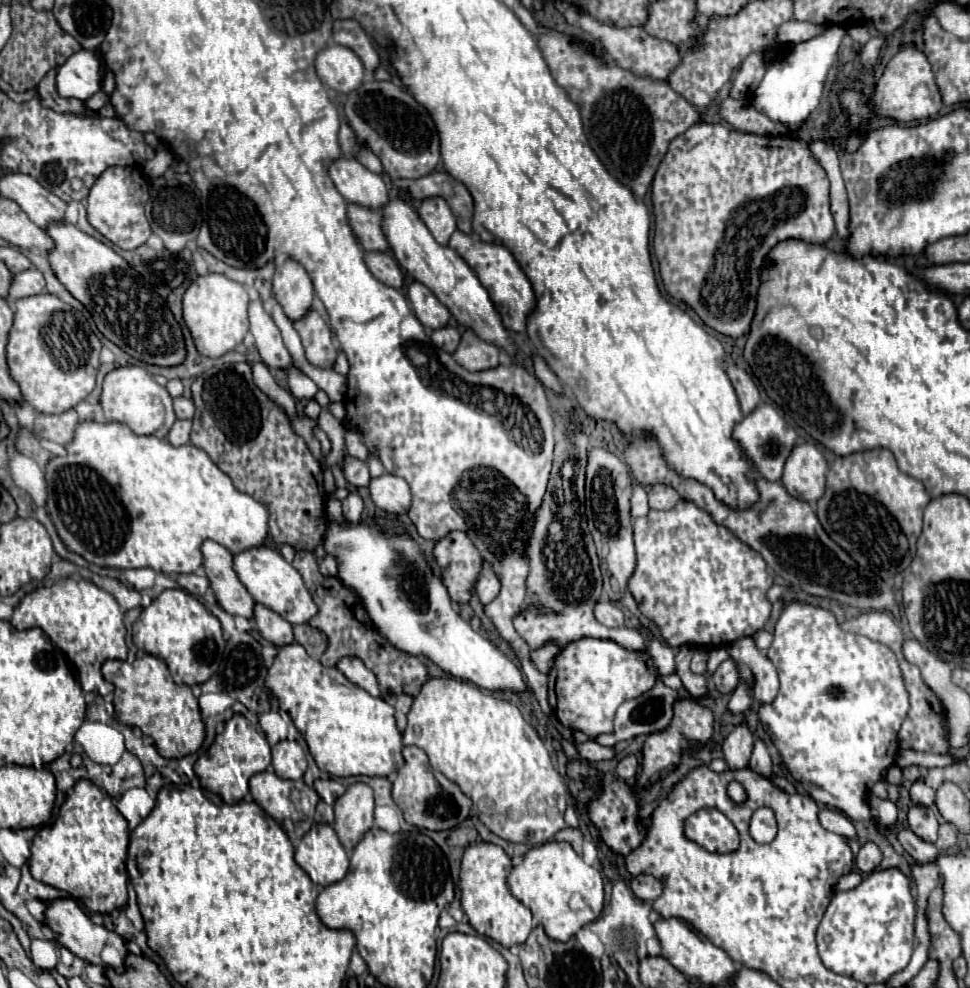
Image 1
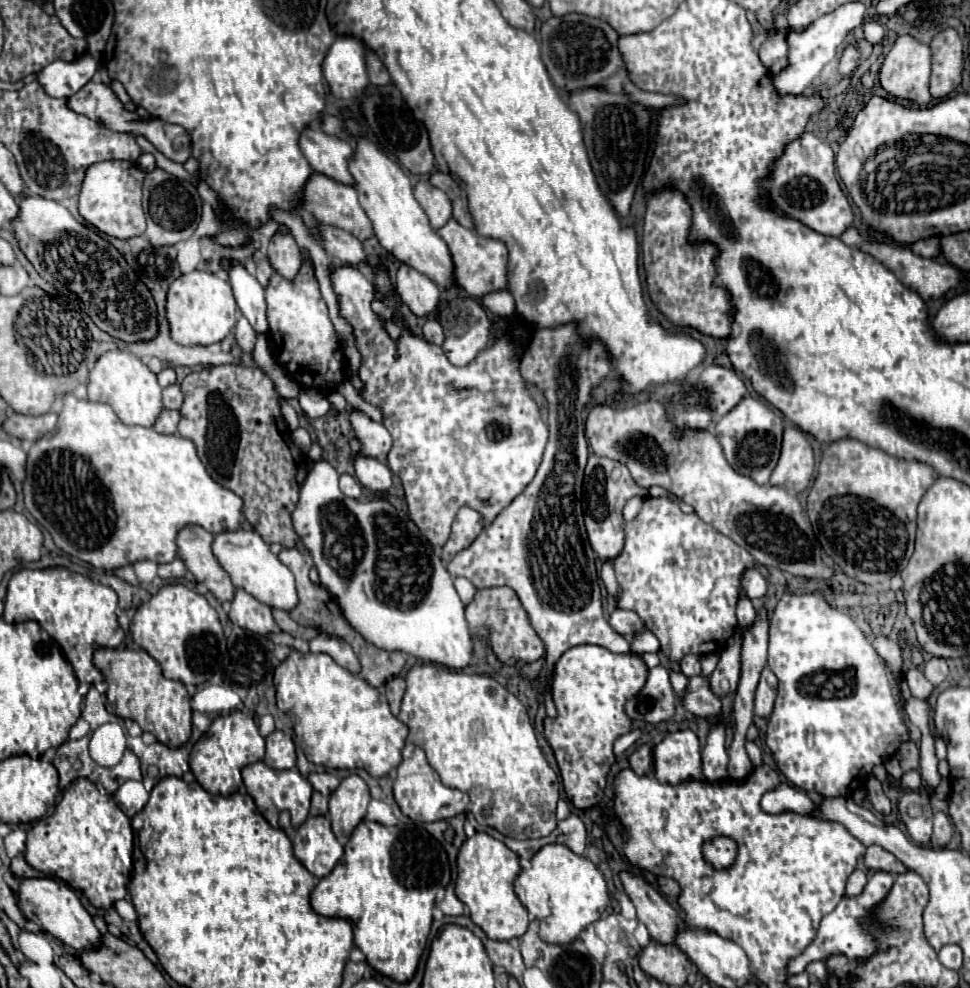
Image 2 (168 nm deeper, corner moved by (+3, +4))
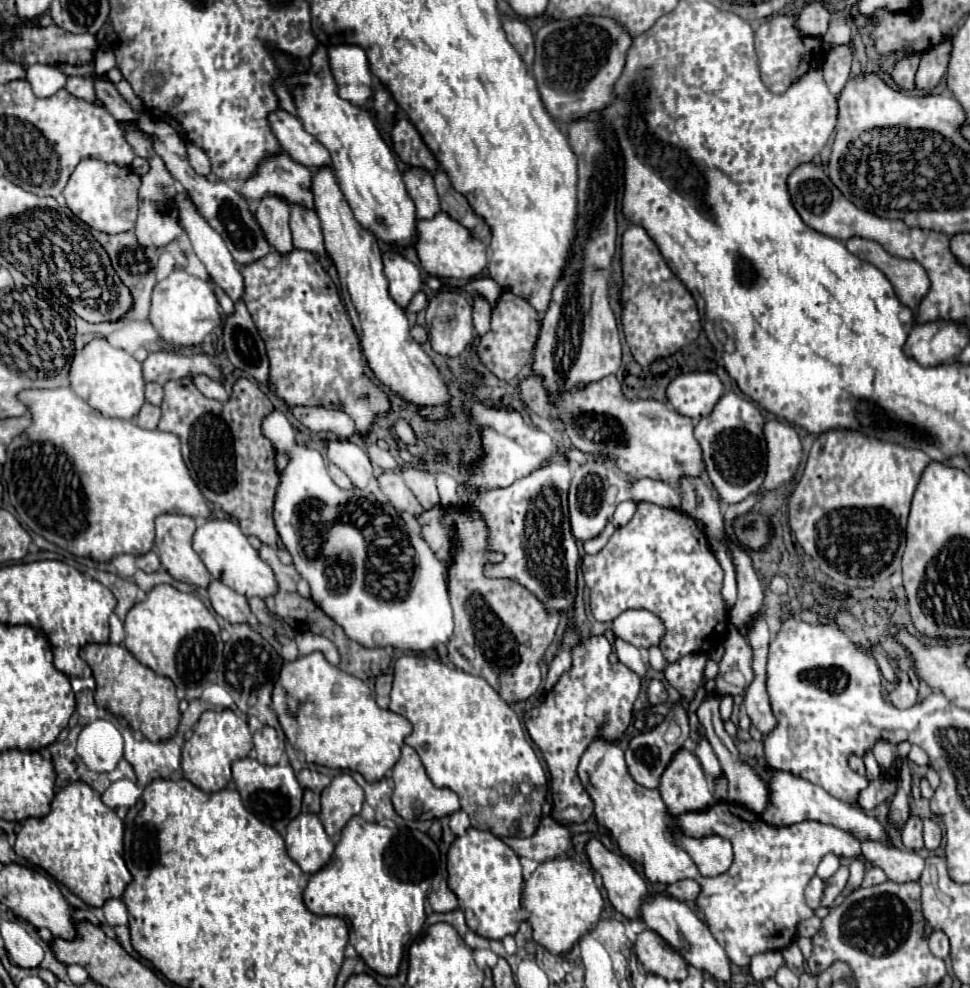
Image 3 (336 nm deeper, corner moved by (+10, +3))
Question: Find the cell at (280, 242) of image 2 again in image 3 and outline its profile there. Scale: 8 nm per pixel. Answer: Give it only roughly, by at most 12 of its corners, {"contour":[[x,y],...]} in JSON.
{"contour":[[277,196],[263,198],[255,218],[273,250],[293,250],[291,210]]}

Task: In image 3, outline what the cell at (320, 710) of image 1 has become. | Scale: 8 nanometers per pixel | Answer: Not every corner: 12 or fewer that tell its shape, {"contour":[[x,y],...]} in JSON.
{"contour":[[321,652],[285,662],[271,698],[309,764],[367,782],[411,722]]}

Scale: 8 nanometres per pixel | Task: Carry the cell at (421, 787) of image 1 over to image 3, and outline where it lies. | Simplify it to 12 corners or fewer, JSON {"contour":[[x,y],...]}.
{"contour":[[407,744],[393,766],[391,802],[403,820],[459,810],[459,796],[435,788]]}

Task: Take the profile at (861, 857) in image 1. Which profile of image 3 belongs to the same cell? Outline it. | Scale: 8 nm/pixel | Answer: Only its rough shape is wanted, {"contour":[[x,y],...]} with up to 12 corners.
{"contour":[[861,842],[865,860],[899,884],[919,880],[923,856]]}

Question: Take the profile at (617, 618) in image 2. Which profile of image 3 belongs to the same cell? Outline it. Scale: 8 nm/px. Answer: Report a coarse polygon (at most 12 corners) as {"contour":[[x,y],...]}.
{"contour":[[625,610],[613,634],[637,648],[659,644],[663,624],[647,610]]}

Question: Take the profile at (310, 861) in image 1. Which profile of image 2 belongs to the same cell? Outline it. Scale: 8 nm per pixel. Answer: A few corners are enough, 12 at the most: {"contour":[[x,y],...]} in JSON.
{"contour":[[322,815],[294,837],[296,859],[318,879],[344,849]]}

